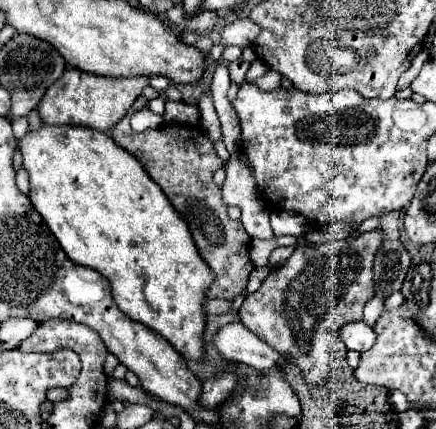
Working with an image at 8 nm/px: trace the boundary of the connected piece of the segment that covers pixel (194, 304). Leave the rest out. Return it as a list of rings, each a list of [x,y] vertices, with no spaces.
[[[46,123],[18,139],[16,151],[22,155],[22,165],[30,175],[28,197],[68,259],[102,273],[112,285],[116,305],[130,319],[154,329],[186,357],[202,359],[206,315],[200,307],[206,299],[204,291],[214,281],[212,271],[202,257],[198,257],[188,225],[164,197],[162,189],[144,173],[144,167],[132,157],[132,153],[126,153],[110,135],[98,129]]]

